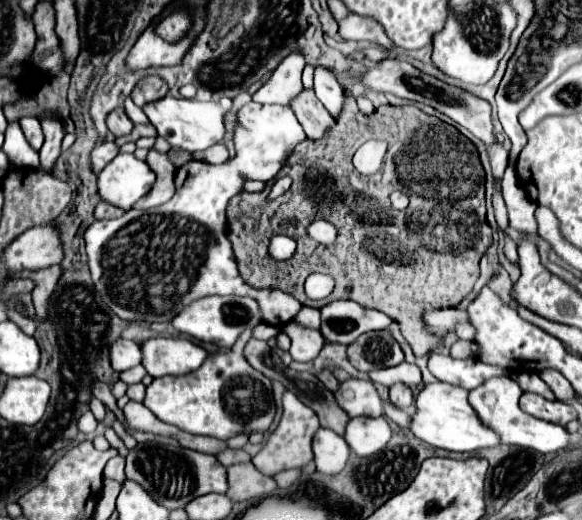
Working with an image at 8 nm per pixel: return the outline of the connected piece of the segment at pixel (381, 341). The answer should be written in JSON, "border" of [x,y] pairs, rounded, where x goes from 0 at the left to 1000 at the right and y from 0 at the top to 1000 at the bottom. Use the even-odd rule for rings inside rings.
{"border":[[[637,637],[596,667],[596,690],[617,713],[641,713],[686,702],[692,675],[668,637]]]}

